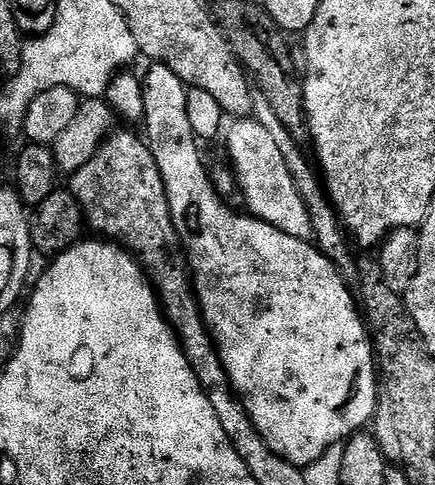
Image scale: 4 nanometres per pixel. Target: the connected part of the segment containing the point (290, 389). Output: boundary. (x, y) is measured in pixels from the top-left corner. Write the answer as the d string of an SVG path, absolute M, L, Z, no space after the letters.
M155 62L150 67L147 77L144 75L141 80L143 85L143 119L141 124L142 127L147 127L145 139L157 162L157 170L161 170L161 178L165 182L173 226L183 244L184 252L187 253L187 263L191 266L191 278L195 281L195 292L199 295L199 305L203 311L207 328L211 332L211 337L215 339L219 357L229 374L235 393L243 401L245 410L249 414L253 426L257 426L263 441L273 449L276 456L288 460L296 468L304 469L308 464L317 462L317 458L321 458L321 454L325 454L325 450L329 450L329 446L343 444L356 432L364 431L372 423L381 395L381 380L377 375L375 346L371 333L357 307L356 297L354 300L350 290L347 289L348 281L343 273L335 267L334 262L327 255L315 247L314 243L301 238L293 238L293 234L285 234L285 230L277 230L277 226L269 226L269 222L258 220L256 216L252 216L246 211L234 212L227 205L230 203L219 195L219 191L216 190L215 184L211 180L211 172L203 165L203 156L199 153L199 145L201 144L196 137L192 123L189 122L189 114L193 111L193 104L189 99L187 85L183 83L181 78L177 78L177 74L173 74L173 70L169 70L169 66Z

